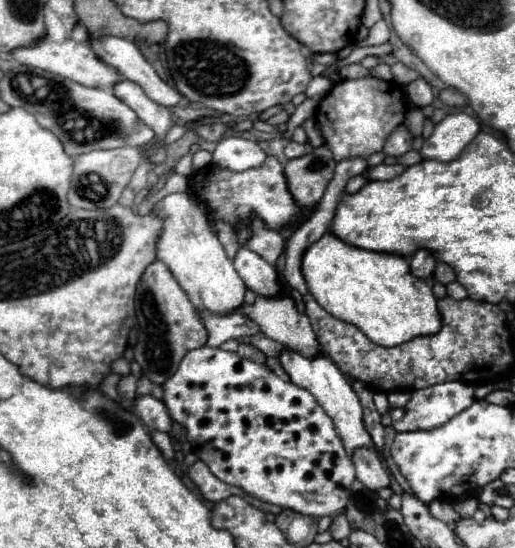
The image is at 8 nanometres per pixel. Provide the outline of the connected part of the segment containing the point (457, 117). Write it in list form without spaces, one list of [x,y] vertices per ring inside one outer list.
[[[466,113],[446,115],[434,127],[434,133],[424,141],[422,159],[454,161],[460,157],[462,149],[476,137],[478,131],[480,125],[474,117]]]

